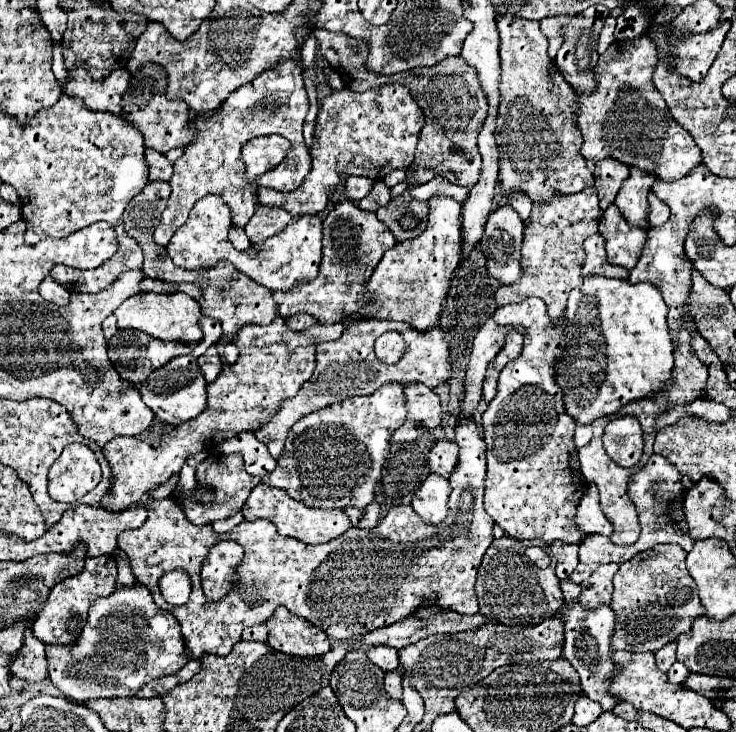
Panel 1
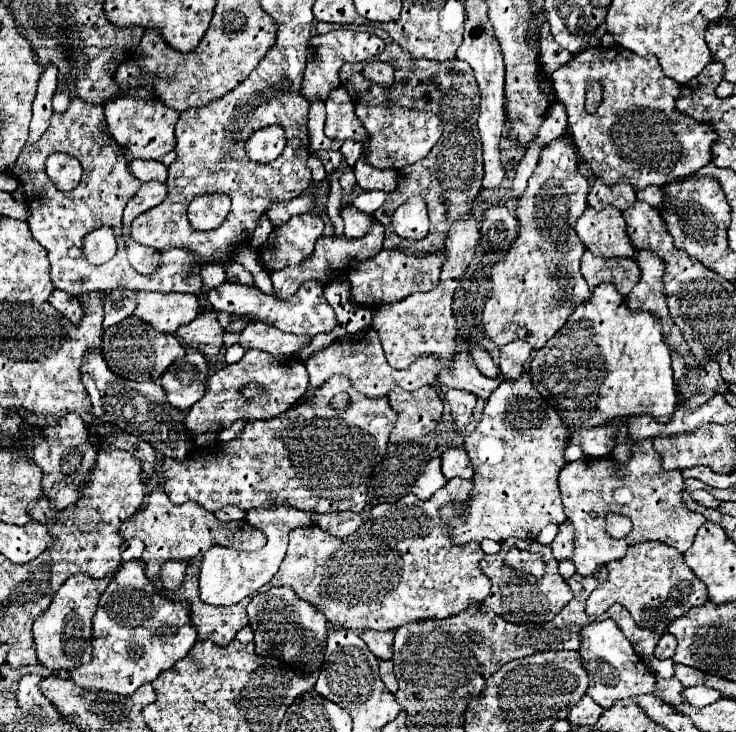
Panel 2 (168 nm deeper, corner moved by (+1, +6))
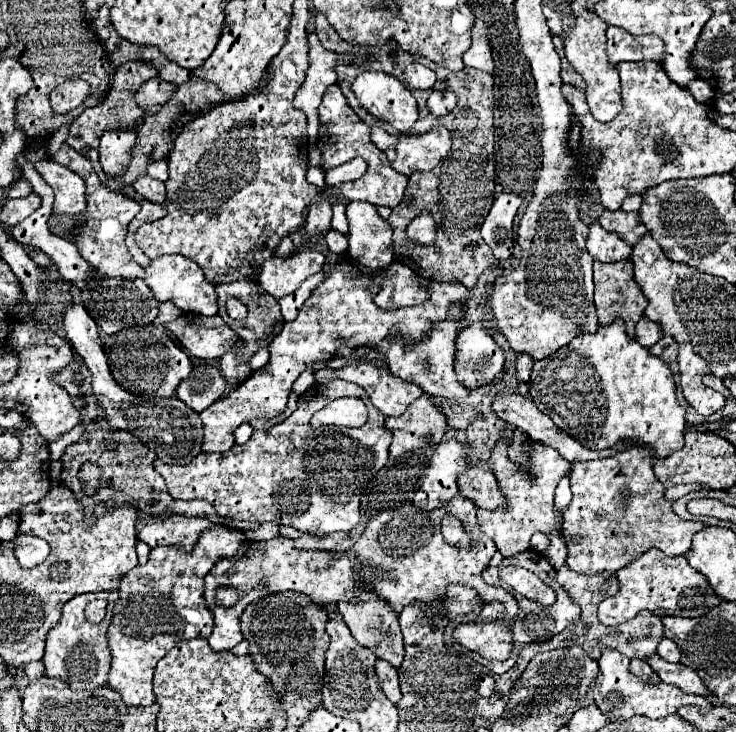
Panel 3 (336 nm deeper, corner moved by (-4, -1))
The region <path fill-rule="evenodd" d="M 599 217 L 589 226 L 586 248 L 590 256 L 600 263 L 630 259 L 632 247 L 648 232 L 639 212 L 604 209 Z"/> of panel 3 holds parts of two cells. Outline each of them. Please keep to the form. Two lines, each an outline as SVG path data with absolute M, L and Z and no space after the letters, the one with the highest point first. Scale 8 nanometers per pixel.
M604 209L597 222L603 230L619 234L630 247L635 246L640 237L644 237L648 230L642 224L639 212L625 212L621 209L610 211Z
M597 221L589 226L587 238L588 253L594 261L600 263L614 263L630 259L632 247L622 240L619 234L603 230Z

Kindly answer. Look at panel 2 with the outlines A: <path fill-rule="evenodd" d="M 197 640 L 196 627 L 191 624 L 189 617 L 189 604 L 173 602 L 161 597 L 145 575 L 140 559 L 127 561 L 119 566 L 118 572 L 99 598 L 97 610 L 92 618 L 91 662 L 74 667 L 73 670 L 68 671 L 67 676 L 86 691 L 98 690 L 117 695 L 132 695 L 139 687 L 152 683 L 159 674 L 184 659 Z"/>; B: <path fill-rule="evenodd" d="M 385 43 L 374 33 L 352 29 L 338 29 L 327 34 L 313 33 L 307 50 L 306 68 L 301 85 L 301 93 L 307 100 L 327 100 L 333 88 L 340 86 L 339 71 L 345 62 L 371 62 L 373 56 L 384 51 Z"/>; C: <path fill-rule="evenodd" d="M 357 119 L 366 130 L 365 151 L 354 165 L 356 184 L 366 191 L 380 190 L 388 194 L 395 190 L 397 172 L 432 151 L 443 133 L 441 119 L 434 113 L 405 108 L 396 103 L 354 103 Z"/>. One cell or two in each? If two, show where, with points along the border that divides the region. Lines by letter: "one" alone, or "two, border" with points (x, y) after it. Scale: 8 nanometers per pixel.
A: one
B: one
C: two, border (363, 155), (376, 168), (395, 170)

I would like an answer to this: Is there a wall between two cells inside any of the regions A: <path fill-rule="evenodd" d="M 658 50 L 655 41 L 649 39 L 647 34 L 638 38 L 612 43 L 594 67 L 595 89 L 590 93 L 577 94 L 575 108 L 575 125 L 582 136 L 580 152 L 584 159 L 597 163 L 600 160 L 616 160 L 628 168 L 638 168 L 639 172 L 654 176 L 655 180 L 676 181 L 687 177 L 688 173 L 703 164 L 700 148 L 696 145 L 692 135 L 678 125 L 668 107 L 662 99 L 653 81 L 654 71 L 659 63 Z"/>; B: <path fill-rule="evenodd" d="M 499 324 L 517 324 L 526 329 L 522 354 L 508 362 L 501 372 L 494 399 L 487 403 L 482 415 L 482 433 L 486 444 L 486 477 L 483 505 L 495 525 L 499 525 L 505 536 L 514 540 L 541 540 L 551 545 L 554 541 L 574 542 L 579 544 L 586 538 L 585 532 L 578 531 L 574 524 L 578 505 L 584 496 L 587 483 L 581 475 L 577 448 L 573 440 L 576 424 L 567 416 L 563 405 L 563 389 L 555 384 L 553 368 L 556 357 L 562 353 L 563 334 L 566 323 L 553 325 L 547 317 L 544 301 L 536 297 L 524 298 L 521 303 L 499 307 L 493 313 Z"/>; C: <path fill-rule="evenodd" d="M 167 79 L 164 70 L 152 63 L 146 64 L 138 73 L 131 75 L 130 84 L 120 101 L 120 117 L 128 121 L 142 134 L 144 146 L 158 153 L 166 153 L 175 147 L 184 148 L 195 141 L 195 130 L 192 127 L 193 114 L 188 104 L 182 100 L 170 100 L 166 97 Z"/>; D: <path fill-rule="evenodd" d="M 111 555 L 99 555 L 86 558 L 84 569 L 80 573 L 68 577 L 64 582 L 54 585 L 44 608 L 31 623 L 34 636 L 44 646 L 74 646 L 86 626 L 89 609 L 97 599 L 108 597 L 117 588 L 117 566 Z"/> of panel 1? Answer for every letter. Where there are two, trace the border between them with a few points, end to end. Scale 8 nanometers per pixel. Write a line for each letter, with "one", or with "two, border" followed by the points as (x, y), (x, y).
A: one
B: one
C: one
D: one

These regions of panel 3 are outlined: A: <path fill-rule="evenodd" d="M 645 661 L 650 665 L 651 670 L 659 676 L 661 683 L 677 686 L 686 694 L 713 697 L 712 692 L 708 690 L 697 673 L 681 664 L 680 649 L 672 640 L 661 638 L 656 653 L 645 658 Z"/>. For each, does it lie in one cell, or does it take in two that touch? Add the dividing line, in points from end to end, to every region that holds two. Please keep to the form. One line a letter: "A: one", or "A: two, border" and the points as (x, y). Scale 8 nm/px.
A: two, border (656, 653), (668, 661), (680, 663)

